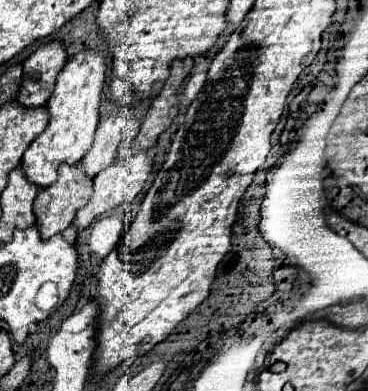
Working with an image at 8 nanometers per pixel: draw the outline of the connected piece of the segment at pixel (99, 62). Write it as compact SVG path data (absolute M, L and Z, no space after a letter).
M83 49L71 57L57 75L55 91L47 101L47 111L51 115L47 129L29 145L23 155L23 171L29 181L39 187L49 187L57 179L57 167L61 163L79 163L93 143L93 133L99 123L101 91L105 85L107 63L99 49Z

